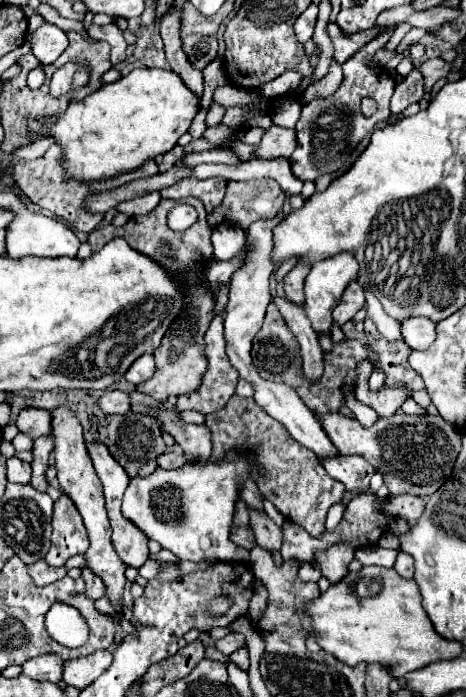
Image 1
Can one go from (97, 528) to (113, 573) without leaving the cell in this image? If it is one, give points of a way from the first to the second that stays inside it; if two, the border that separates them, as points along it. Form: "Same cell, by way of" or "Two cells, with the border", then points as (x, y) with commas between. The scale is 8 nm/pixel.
Same cell, by way of (107, 555)

